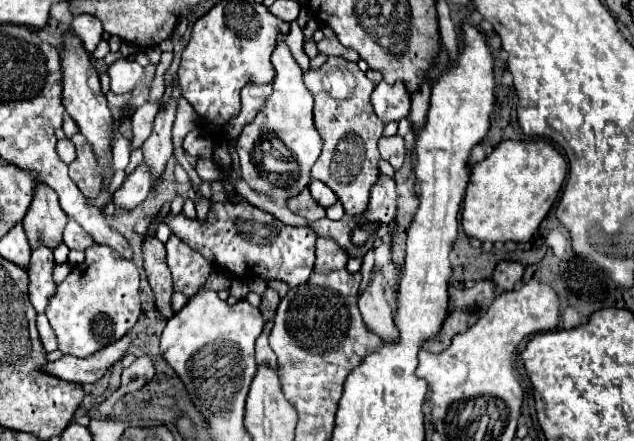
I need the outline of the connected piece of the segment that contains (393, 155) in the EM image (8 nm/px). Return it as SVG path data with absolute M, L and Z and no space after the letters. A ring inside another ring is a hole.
M390 136L390 138L380 138L378 142L378 148L380 148L380 154L384 160L388 160L394 170L398 170L406 158L406 146L404 146L404 138L402 136Z

